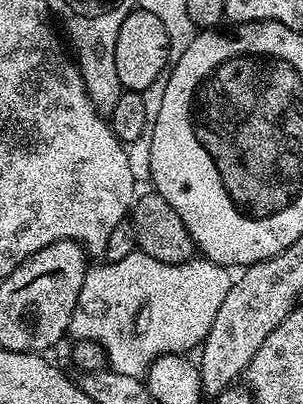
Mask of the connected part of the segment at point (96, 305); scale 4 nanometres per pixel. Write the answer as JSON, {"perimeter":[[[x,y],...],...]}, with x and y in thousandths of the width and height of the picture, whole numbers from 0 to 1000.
{"perimeter":[[[469,624],[416,631],[416,641],[356,646],[294,663],[277,683],[271,720],[224,802],[224,824],[254,844],[317,844],[350,869],[366,921],[472,936],[508,889],[551,874],[617,876],[673,851],[706,780],[719,780],[772,686],[743,658],[683,641],[637,641],[614,651],[521,651]]]}

